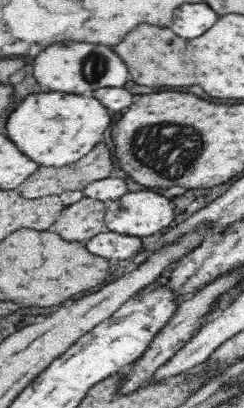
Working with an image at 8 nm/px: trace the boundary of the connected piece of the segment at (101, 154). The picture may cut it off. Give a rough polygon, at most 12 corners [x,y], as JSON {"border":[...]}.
{"border":[[104,142],[78,162],[38,168],[20,187],[28,200],[83,191],[113,174]]}

